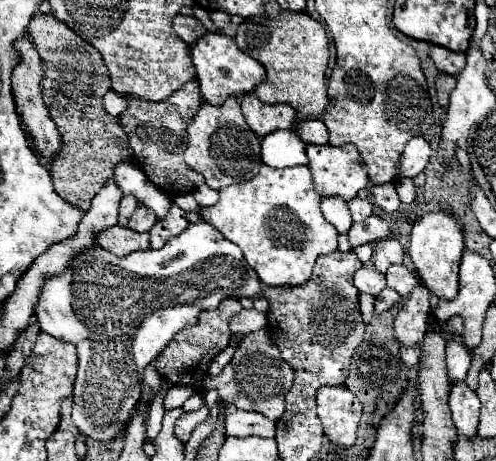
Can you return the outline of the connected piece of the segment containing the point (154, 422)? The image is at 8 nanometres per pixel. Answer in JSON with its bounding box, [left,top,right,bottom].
[147,378,175,440]

